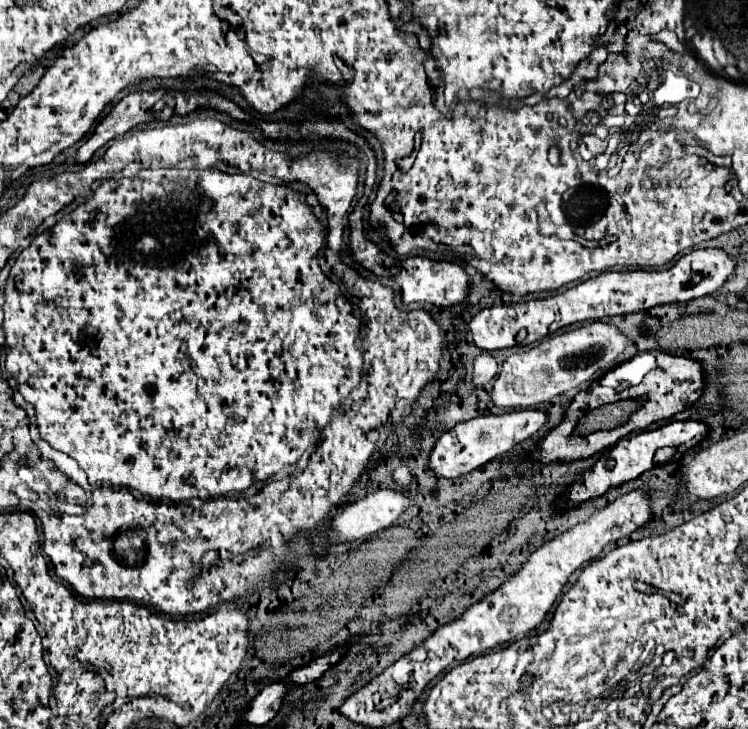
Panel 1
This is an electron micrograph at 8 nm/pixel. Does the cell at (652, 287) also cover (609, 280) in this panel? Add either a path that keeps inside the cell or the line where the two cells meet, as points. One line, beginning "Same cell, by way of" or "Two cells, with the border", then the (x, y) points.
Same cell, by way of (632, 285)

